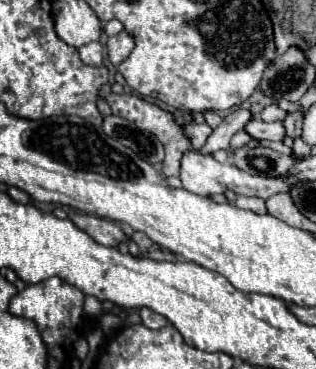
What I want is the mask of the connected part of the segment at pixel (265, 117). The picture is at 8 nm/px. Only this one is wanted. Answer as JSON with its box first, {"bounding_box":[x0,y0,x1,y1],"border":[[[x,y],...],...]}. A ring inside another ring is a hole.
{"bounding_box":[261,104,287,122],"border":[[[271,104],[271,106],[267,106],[267,108],[261,112],[261,120],[263,120],[263,122],[275,122],[275,120],[283,120],[285,114],[287,114],[287,112],[283,112],[277,104]]]}

